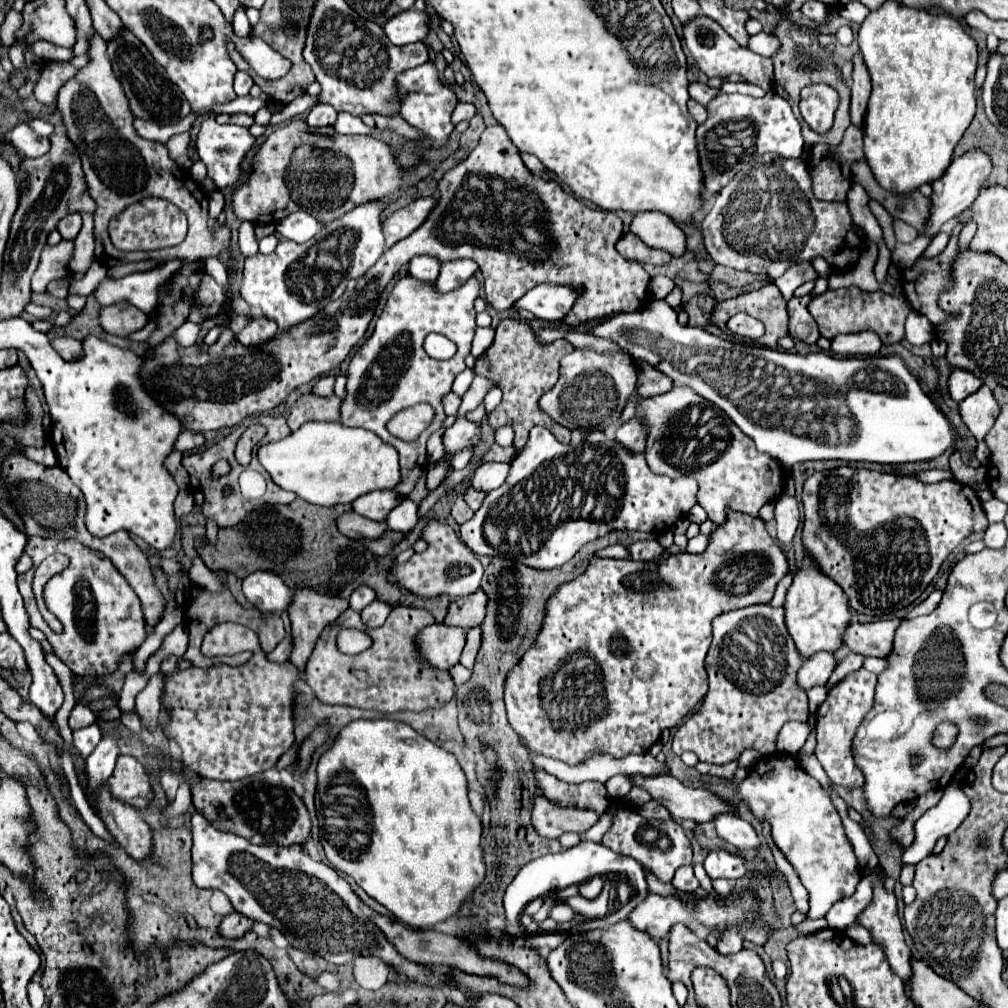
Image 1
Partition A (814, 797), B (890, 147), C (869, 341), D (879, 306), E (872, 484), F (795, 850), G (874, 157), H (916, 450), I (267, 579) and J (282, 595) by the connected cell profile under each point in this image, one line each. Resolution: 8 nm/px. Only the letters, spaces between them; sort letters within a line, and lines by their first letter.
A F
B G
C
D
E
H
I J

